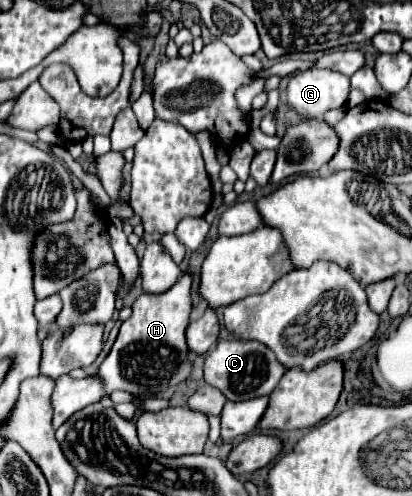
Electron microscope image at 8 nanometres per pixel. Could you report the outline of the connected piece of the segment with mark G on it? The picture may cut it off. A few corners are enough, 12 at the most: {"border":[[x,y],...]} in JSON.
{"border":[[309,69],[289,81],[289,105],[303,119],[347,103],[349,77]]}

